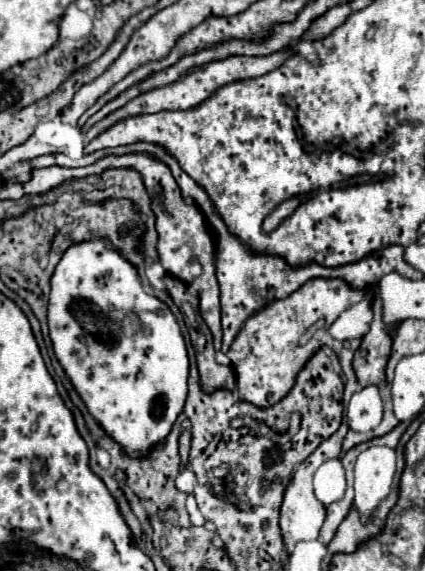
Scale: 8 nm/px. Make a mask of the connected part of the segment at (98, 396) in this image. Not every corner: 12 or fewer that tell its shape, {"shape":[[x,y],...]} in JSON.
{"shape":[[105,238],[51,276],[49,336],[131,456],[187,396],[169,306]]}

